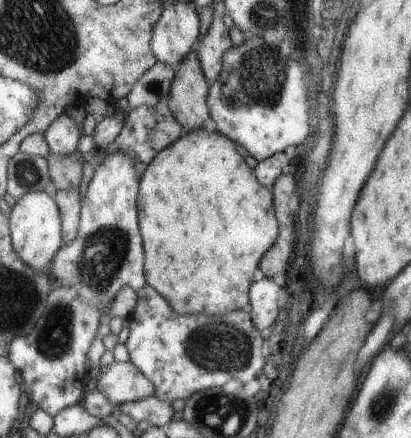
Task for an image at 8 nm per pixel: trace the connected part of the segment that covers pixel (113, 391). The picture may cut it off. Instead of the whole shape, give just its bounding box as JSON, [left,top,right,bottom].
[95,360,154,404]

